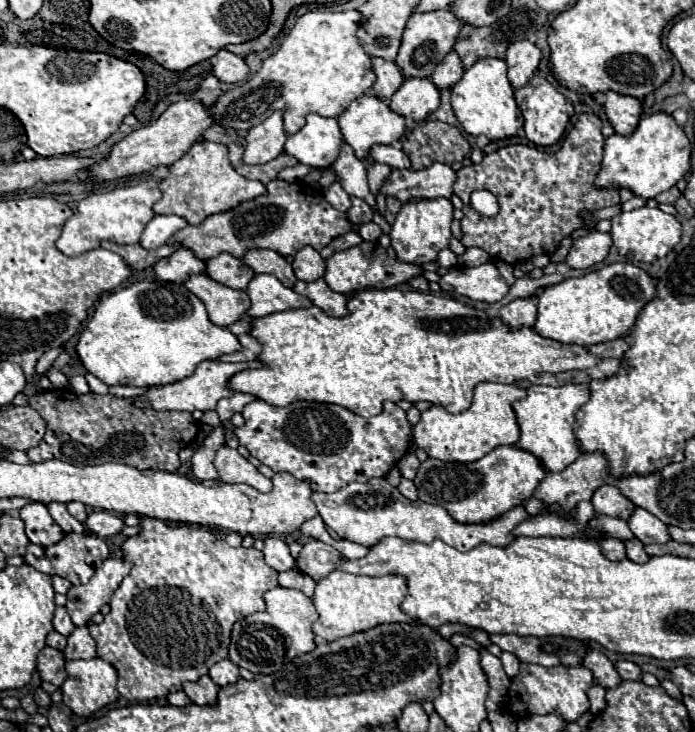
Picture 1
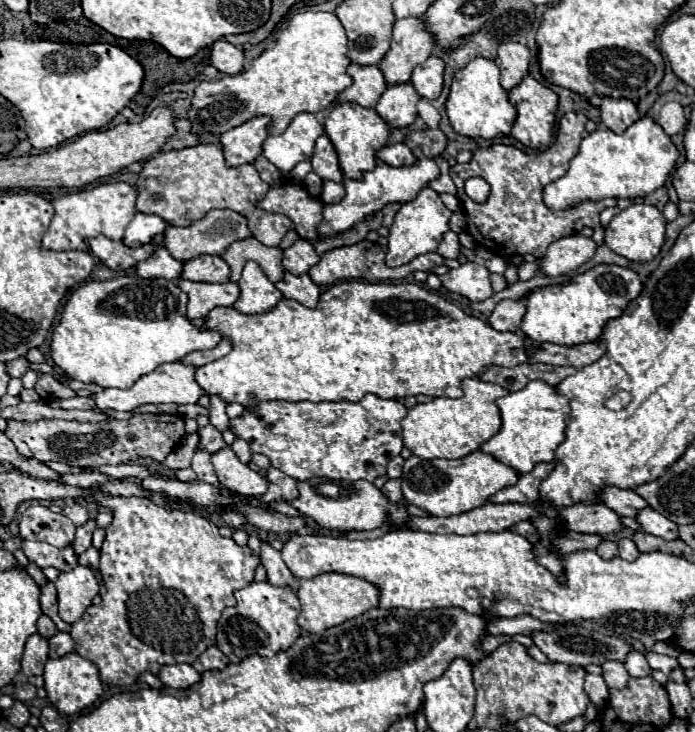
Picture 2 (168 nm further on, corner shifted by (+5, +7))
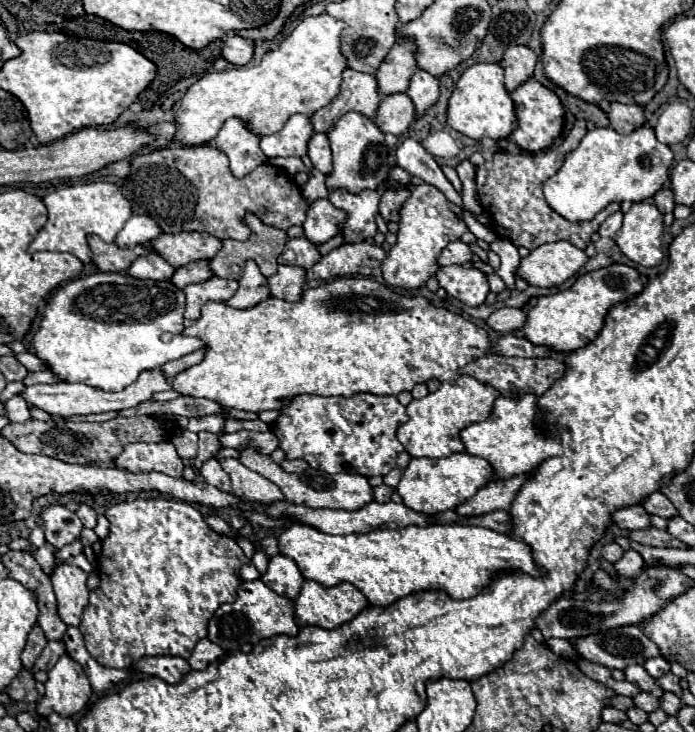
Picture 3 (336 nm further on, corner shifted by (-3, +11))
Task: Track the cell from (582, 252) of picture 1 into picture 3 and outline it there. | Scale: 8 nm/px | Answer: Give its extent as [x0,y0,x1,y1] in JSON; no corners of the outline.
[515,241,587,287]

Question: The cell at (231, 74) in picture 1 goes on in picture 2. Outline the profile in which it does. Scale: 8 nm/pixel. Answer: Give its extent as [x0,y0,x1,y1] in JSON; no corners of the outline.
[211,39,243,75]

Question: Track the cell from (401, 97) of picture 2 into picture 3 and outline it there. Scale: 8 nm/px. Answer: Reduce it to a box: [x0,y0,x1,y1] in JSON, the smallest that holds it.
[373,93,415,137]

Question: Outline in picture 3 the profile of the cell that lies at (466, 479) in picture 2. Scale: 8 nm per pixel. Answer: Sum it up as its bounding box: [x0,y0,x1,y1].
[397,453,493,515]

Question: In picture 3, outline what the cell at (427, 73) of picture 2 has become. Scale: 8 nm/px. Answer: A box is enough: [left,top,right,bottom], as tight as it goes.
[405,71,439,117]

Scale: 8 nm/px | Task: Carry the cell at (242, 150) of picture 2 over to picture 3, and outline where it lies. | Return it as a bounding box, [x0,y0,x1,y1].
[215,119,267,177]

